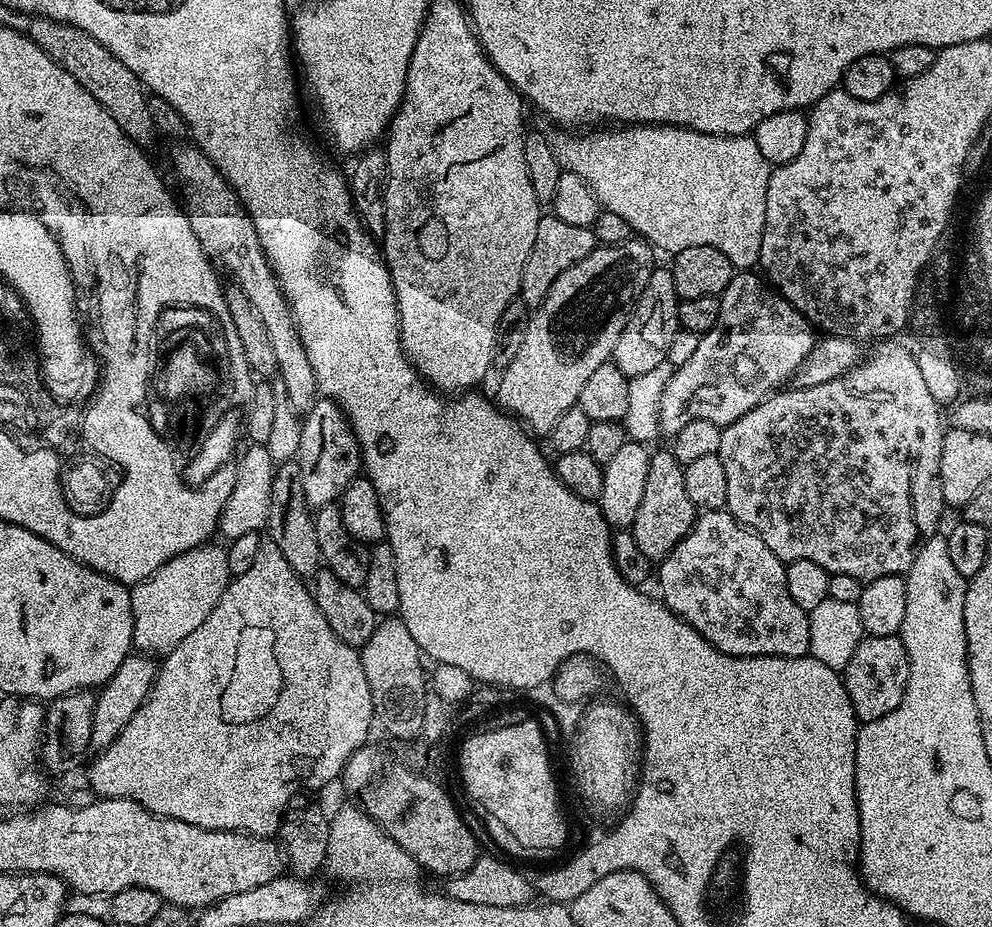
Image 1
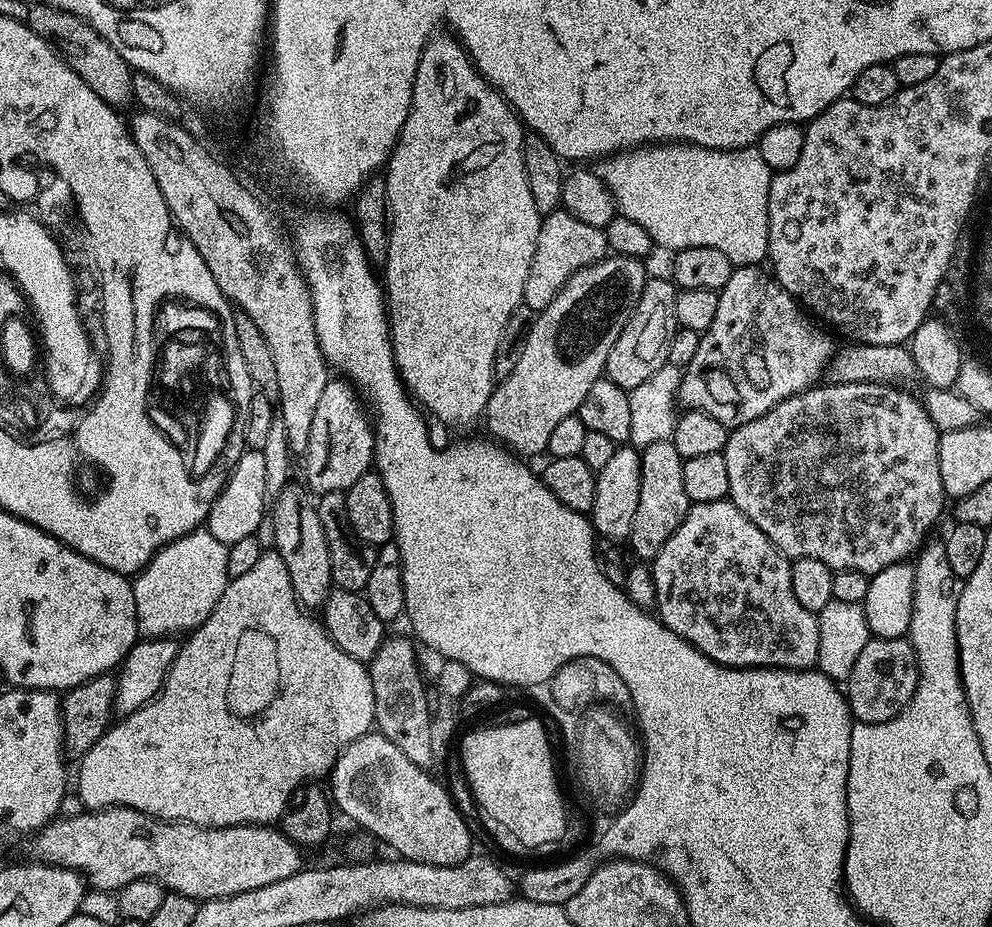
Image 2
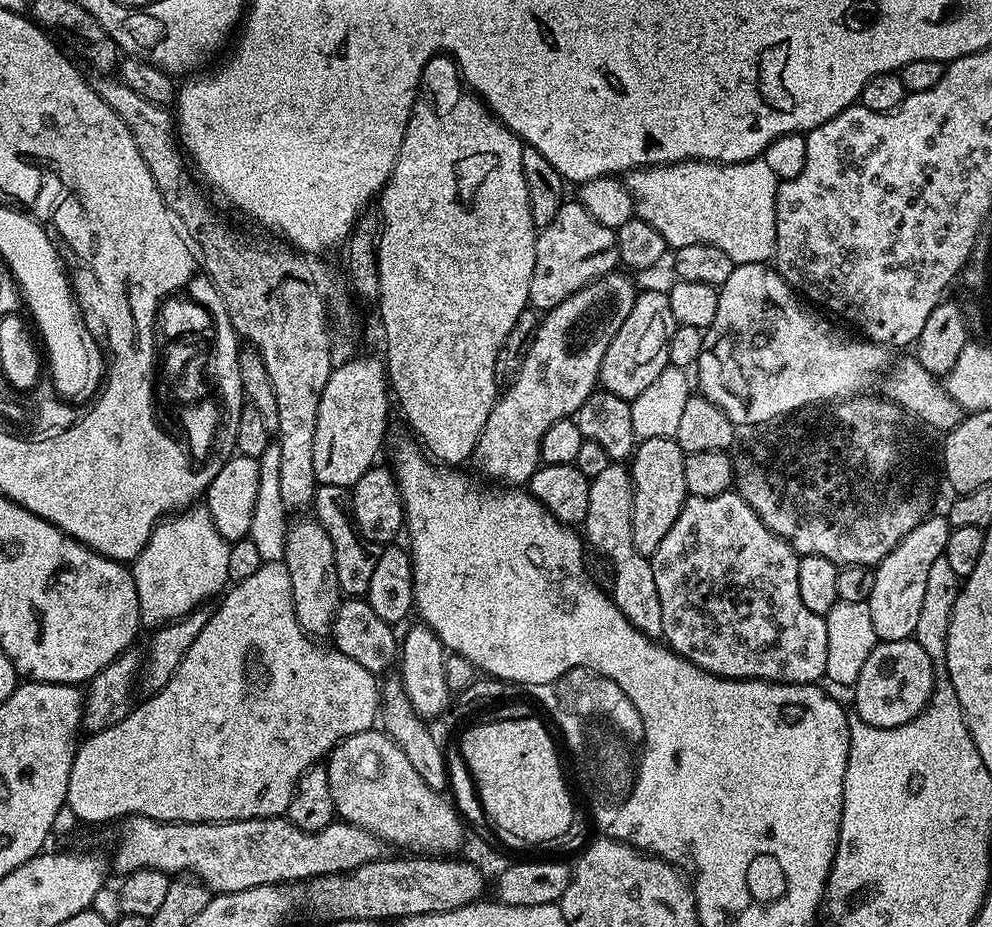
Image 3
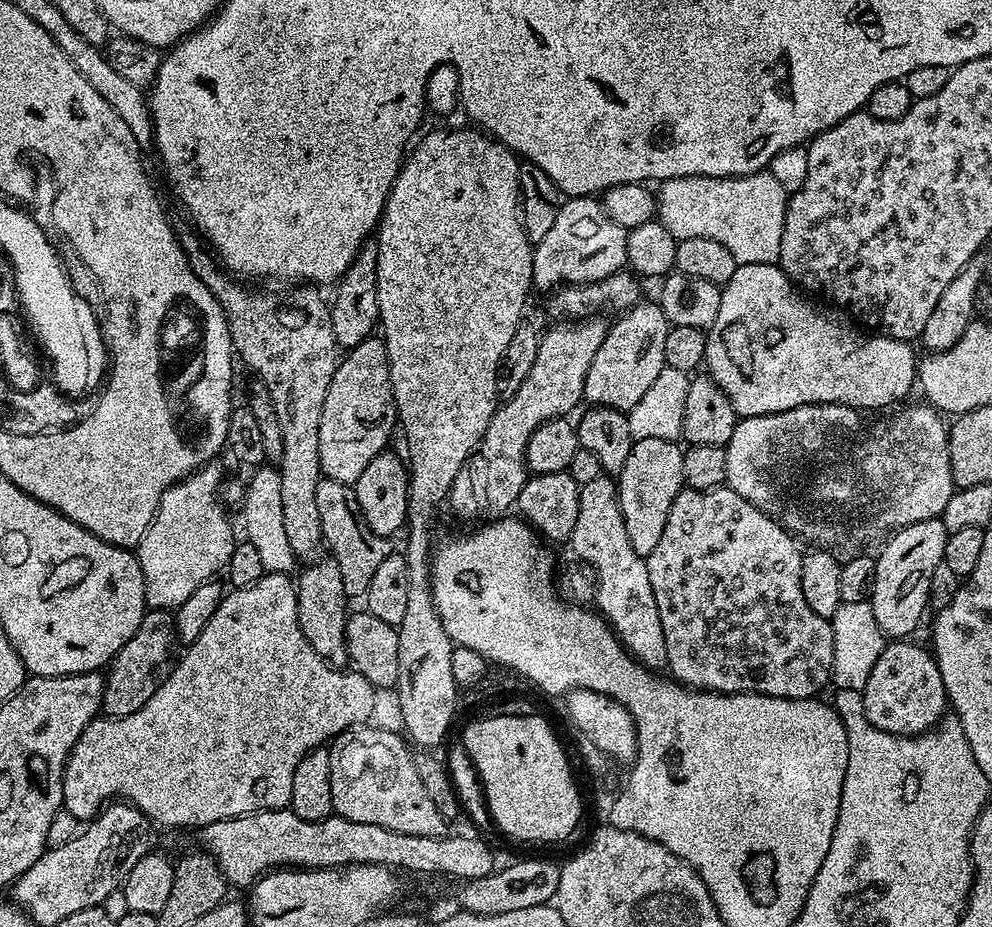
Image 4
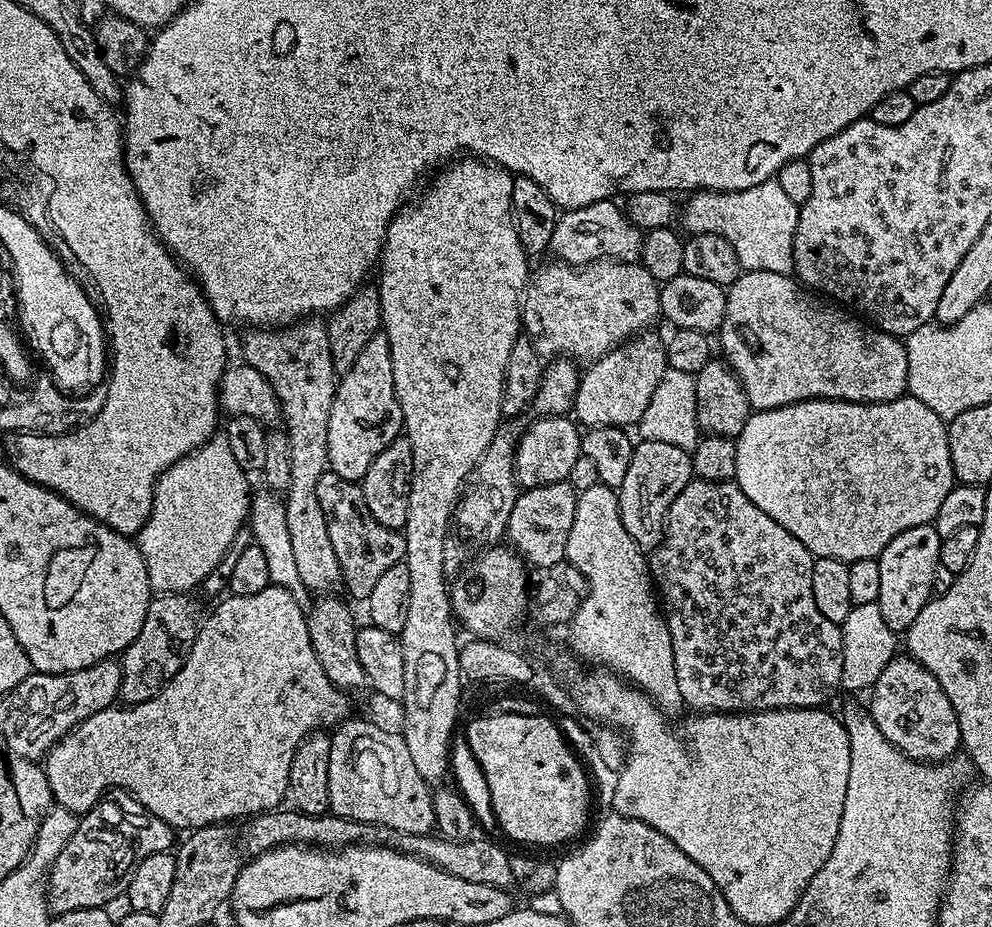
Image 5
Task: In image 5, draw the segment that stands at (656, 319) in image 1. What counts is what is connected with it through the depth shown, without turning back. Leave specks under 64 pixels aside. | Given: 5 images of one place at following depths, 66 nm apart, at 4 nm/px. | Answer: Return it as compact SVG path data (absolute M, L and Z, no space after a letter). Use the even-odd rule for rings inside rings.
M652 330L641 332L583 369L576 391L574 416L585 429L598 426L627 429L628 424L639 425L658 381L669 368L664 353L665 341L659 340L654 333Z

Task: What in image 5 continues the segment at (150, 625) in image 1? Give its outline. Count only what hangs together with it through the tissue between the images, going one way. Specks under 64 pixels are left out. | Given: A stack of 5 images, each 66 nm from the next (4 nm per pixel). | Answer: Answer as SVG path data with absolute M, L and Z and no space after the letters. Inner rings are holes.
M215 436L203 444L202 447L197 448L191 452L190 455L183 456L174 466L167 468L156 481L155 490L152 494L152 508L147 521L138 533L138 543L140 546L140 553L146 562L146 574L150 578L150 586L153 593L156 594L188 594L193 590L192 587L199 587L207 574L216 569L218 562L222 560L223 554L229 549L234 540L234 534L238 529L242 528L249 517L249 508L252 497L252 489L248 484L248 474L244 468L238 466L238 462L234 459L234 454L230 451L229 442L223 436Z

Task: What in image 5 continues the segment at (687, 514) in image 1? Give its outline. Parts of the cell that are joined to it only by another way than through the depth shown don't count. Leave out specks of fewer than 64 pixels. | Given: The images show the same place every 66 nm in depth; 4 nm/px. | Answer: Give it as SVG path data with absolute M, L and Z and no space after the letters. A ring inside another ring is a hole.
M640 440L633 447L630 467L626 470L626 478L618 495L622 526L626 526L626 534L634 538L641 550L651 550L660 545L670 506L674 498L678 498L678 494L682 494L684 487L693 479L692 457L686 450L669 446L667 442L649 440Z

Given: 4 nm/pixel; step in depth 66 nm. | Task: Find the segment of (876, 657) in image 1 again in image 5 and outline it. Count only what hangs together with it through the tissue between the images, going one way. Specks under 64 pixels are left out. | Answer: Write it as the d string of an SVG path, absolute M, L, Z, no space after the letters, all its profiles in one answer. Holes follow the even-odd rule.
M907 654L893 656L872 684L870 695L872 701L867 701L866 707L872 721L885 738L911 760L939 762L961 751L960 727L954 706L950 706L950 698L946 698L946 690L942 690L938 678L914 657Z

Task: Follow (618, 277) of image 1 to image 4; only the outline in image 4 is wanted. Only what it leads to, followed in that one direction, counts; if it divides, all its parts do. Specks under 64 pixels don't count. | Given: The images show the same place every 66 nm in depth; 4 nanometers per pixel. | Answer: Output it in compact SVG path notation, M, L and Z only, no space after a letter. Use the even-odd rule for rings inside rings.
M568 318L563 322L556 322L549 332L545 331L540 337L538 358L534 358L534 367L518 388L514 398L503 401L497 407L496 413L490 418L490 426L486 434L482 434L482 442L468 459L466 465L466 480L468 476L468 496L464 496L457 506L456 512L464 520L491 522L501 519L516 507L518 494L522 494L522 486L529 478L528 459L526 450L530 442L530 434L538 430L548 420L559 420L567 417L568 412L575 410L584 400L584 387L586 386L586 370L590 370L590 362L594 362L594 354L598 354L598 346L606 338L610 324L604 320L588 320L592 318Z

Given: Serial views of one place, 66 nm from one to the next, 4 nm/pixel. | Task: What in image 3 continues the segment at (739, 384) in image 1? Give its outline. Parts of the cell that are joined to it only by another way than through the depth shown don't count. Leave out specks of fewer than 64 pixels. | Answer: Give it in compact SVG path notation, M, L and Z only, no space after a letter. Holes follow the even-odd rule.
M768 264L735 265L730 278L719 285L718 311L714 313L714 322L710 322L704 332L702 354L698 354L694 365L694 380L700 383L699 395L714 402L732 424L743 426L768 424L807 404L827 405L871 393L880 371L888 364L889 349L853 334L847 327L835 328L831 322L823 311L801 299L797 289L791 288L775 267Z

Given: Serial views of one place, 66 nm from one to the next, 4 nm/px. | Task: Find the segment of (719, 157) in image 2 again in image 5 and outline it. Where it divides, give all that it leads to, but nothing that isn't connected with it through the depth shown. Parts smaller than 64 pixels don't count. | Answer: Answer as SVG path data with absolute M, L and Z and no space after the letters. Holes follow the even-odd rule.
M776 179L750 186L750 190L693 192L687 200L688 205L682 208L685 233L718 234L718 238L726 238L726 242L734 246L734 254L738 254L738 262L745 272L770 270L783 276L792 272L792 247L800 205L782 191Z

